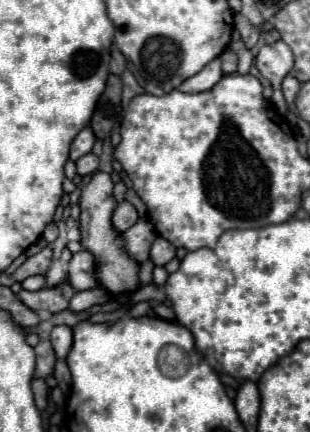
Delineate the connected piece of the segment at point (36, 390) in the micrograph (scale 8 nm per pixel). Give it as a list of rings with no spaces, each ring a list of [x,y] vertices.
[[[35,378],[35,380],[31,382],[31,388],[33,388],[33,394],[35,394],[35,404],[37,404],[37,408],[39,408],[39,410],[45,410],[45,406],[47,406],[47,394],[49,394],[49,388],[47,388],[45,380]]]

